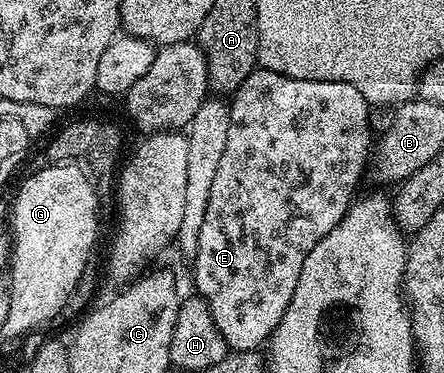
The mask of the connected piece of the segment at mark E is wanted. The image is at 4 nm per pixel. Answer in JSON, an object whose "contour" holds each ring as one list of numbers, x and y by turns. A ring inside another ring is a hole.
{"contour":[[262,70,251,71,247,80,243,80,241,89,232,95,230,110,230,127,227,144,224,145,223,156,220,157,219,168,216,169,215,180,212,181,210,200,207,202,206,220,200,229,197,254,192,257,193,282,197,285,196,293,204,298,215,316,215,326,229,346,235,350,261,350,272,338,279,320,283,320,283,312,287,312,287,304,291,304,291,296,295,296,295,284,299,284,299,271,303,268,303,260,307,260,307,252,343,220,358,193,357,185,361,177,367,174,371,162,371,151,375,146,373,126,369,123,371,107,369,101,359,92,359,88,351,88,351,84,342,82,320,82,319,80,295,80,291,76,283,76,279,72]]}

